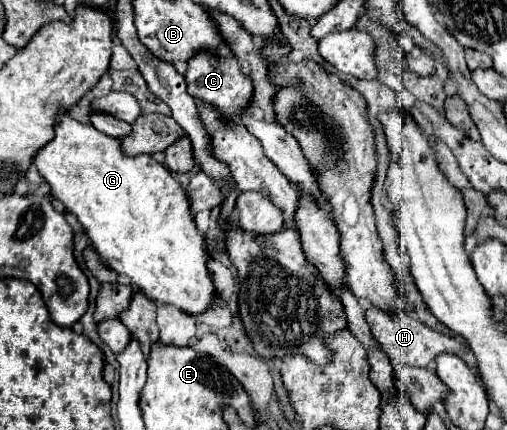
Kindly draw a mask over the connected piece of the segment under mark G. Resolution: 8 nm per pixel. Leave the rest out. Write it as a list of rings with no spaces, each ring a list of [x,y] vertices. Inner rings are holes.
[[[99,109],[89,111],[89,121],[95,129],[89,123],[85,125],[71,119],[67,111],[57,113],[55,137],[35,153],[33,165],[49,185],[51,195],[79,219],[103,263],[107,263],[119,275],[129,277],[149,299],[175,305],[191,315],[205,313],[213,303],[215,285],[207,269],[209,255],[205,251],[203,239],[197,233],[183,187],[171,177],[169,169],[157,163],[151,155],[127,157],[123,149],[119,149],[119,139],[131,133],[129,123],[123,123],[109,113],[99,113]]]

